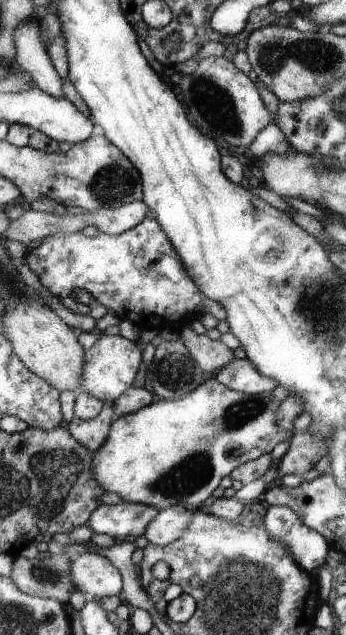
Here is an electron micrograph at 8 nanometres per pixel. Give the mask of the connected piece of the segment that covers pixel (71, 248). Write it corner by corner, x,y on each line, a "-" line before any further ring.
145,217
143,222
120,235
98,233
94,238
76,233
56,233
45,237
43,243
24,257
27,266
35,272
43,288
47,288
53,296
57,296
65,308
71,312
87,314
89,305
80,304
75,297
75,290
87,290
95,300
105,308
113,310
120,319
130,320
136,328
155,330
174,330
174,325
185,326
204,314
211,314
217,320
227,320
228,314
222,304
214,301
202,292
195,280
191,278
184,262
176,251
167,232
157,220

